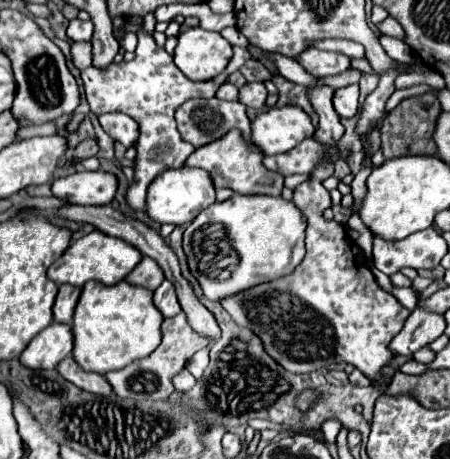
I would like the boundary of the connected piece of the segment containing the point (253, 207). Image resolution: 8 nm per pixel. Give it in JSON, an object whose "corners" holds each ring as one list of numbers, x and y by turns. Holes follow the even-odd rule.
{"corners":[[234,194,232,198,224,200,224,202,214,202,210,208,202,210,198,218,192,220,192,224,184,230,184,252,188,256,188,266,192,270,192,274,198,278,200,286,202,286,202,292,208,300,212,302,222,302,224,298,228,296,234,296,234,294,240,294,248,288,254,288,258,284,264,284,264,282,272,282,272,280,278,280,278,278,284,278,288,274,292,274,302,258,304,258,304,230,306,230,306,220,302,216,302,212,296,208,296,204,292,201,286,201,284,198,272,198,272,196,238,196],[208,224,216,224,218,226,224,226,226,234,230,236,228,240,232,242,234,250,236,250,238,256,240,256,240,264,238,268,234,270,234,276,230,276,230,280,226,280,226,284,222,284,220,280,206,280,206,278,200,278,200,276,206,276,200,272,200,262,196,258,196,240,194,240,194,234,200,232,204,226]]}

